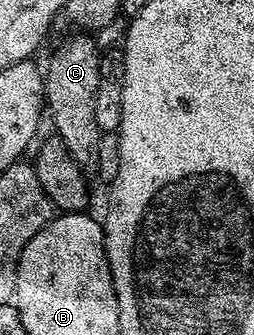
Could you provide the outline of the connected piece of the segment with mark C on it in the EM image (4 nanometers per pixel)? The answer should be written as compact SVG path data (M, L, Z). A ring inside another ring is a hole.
M80 32L77 38L68 38L52 54L44 74L44 101L47 113L52 113L55 137L61 138L70 148L70 154L80 166L95 167L101 131L94 118L94 100L98 96L101 47L96 47L95 37Z

